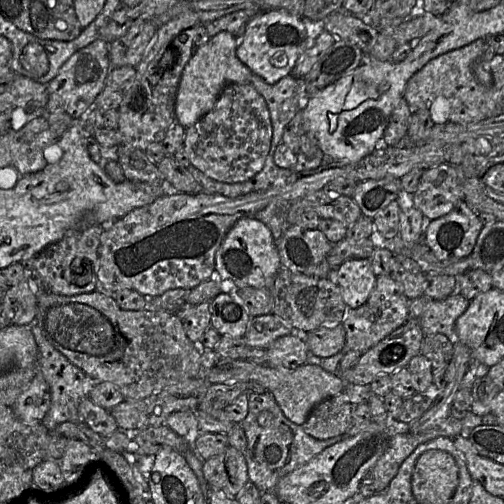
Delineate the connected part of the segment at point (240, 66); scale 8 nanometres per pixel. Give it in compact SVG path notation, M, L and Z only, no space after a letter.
M222 31L211 37L205 44L195 48L186 64L179 82L176 101L176 122L188 128L209 112L220 93L228 84L249 84L252 71L236 55L238 40L235 35Z

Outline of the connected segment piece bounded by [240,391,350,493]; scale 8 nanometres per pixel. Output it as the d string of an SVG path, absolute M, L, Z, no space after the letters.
M268 391L248 393L248 414L240 426L247 439L244 457L247 464L248 479L261 493L274 492L282 477L306 464L326 448L350 437L340 435L327 440L311 437L302 426L294 424L284 416Z

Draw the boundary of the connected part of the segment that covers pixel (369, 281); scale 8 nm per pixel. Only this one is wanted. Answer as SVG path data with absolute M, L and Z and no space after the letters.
M351 259L343 262L334 272L344 303L350 309L365 305L375 288L376 276L368 259Z

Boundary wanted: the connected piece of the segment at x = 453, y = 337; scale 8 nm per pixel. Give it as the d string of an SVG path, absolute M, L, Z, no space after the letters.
M458 292L445 300L434 301L425 296L410 300L410 317L419 319L424 336L442 334L454 345L458 342L456 321L466 311L469 302Z

